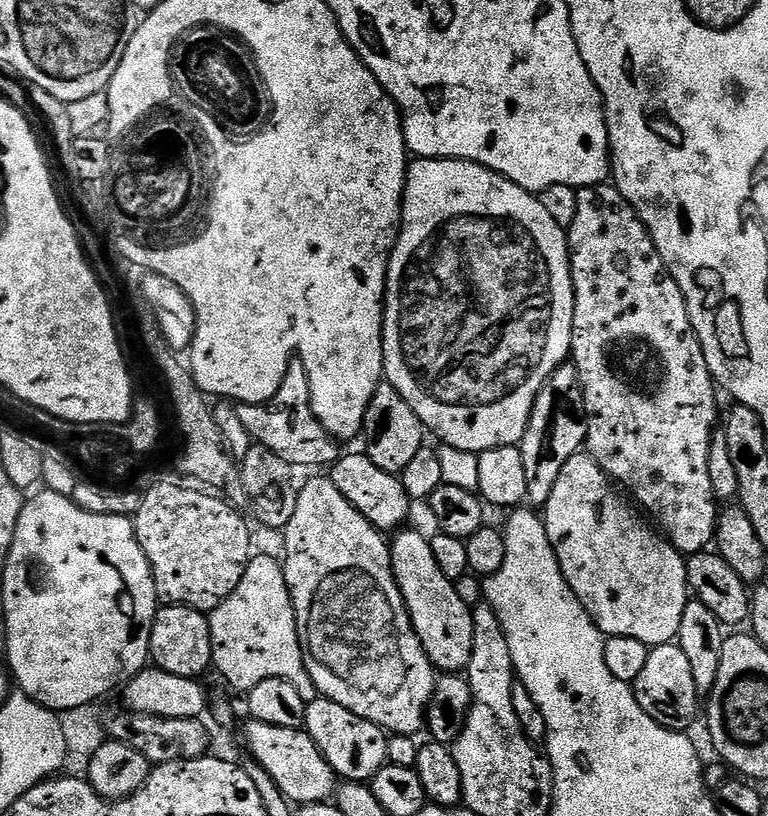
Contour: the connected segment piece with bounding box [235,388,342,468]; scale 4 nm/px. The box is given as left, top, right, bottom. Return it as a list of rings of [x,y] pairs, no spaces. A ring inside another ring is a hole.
[[[296,388],[281,390],[276,393],[271,403],[237,403],[236,420],[249,432],[255,443],[266,450],[278,454],[289,466],[296,464],[300,468],[316,468],[319,464],[331,466],[342,455],[341,445],[332,439],[322,422],[312,413],[307,391]],[[269,407],[269,408],[268,408]]]

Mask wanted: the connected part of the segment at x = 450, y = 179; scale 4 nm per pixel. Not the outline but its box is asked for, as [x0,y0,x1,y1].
[382,158,572,454]

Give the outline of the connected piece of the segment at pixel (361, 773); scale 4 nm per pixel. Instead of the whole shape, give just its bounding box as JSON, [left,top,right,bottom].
[302,698,388,781]

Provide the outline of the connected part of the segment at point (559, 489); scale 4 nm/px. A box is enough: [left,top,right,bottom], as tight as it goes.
[542,450,690,646]

